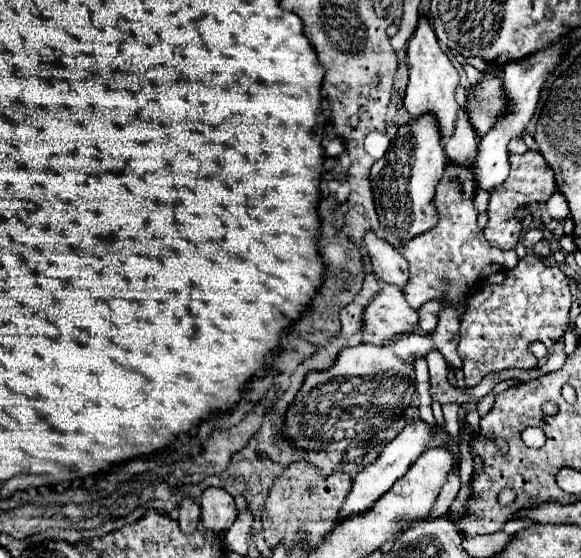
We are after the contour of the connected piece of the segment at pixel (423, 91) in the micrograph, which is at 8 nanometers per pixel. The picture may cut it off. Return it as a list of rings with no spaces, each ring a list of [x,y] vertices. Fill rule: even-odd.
[[[428,18],[418,20],[416,32],[410,38],[410,42],[406,44],[406,56],[408,56],[410,80],[408,80],[408,88],[406,88],[406,96],[404,96],[404,106],[410,114],[410,118],[414,120],[422,114],[432,114],[438,120],[440,136],[450,138],[454,134],[454,124],[456,124],[456,118],[460,112],[460,106],[454,100],[454,92],[458,86],[458,72],[452,66],[452,62],[448,60],[448,56],[440,50],[432,22]]]

